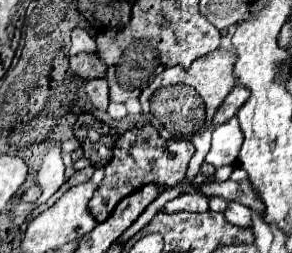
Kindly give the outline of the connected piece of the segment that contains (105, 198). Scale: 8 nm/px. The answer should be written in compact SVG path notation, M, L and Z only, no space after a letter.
M150 124L144 128L134 128L124 132L116 140L114 156L106 166L106 176L88 204L90 214L96 218L96 222L104 222L124 196L136 192L146 184L158 184L164 188L178 186L186 178L186 168L192 154L194 154L194 144L190 140L164 140L160 138L158 130Z

